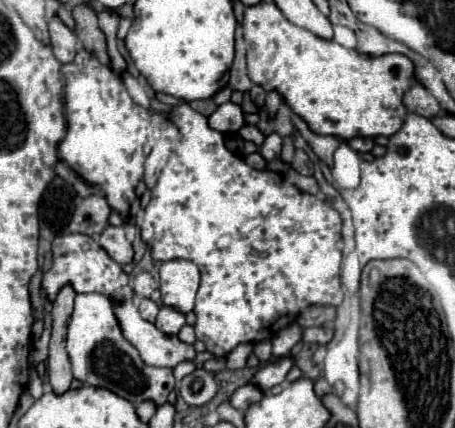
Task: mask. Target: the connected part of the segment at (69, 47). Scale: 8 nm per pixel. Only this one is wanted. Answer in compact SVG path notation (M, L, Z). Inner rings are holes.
M52 16L48 26L50 26L50 42L52 42L54 56L62 64L72 62L76 52L78 52L78 38L76 38L76 34L72 30L68 30L58 16Z

